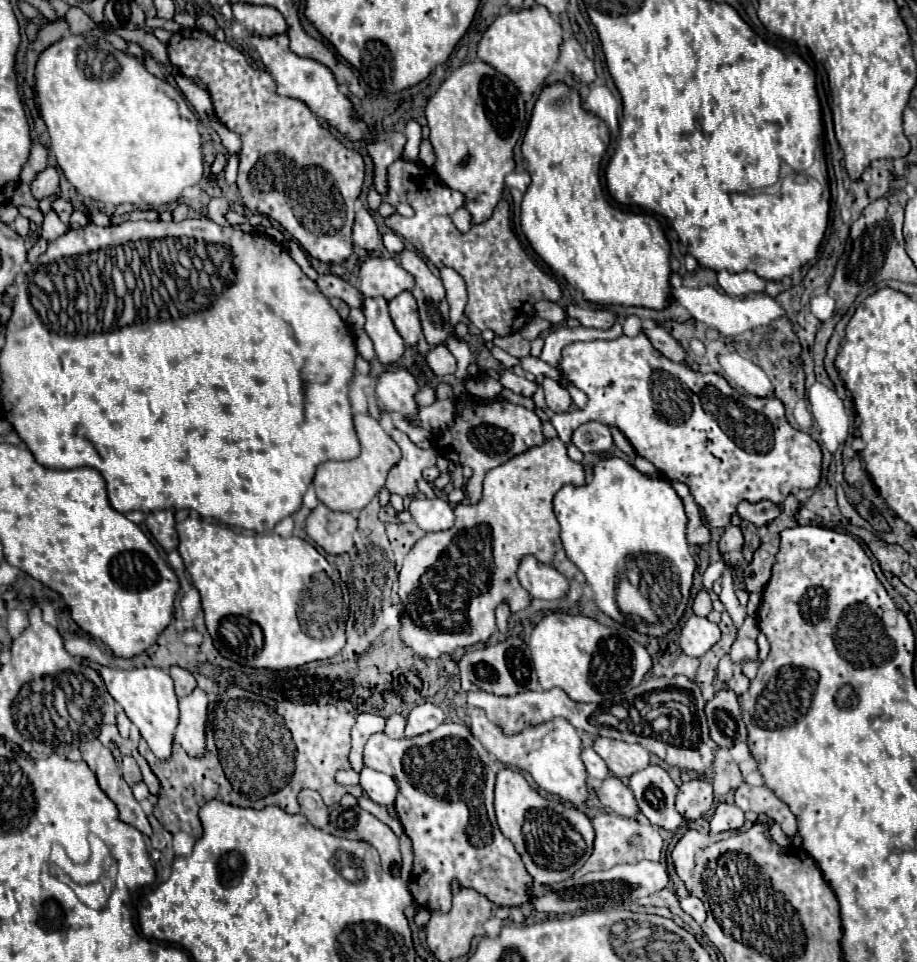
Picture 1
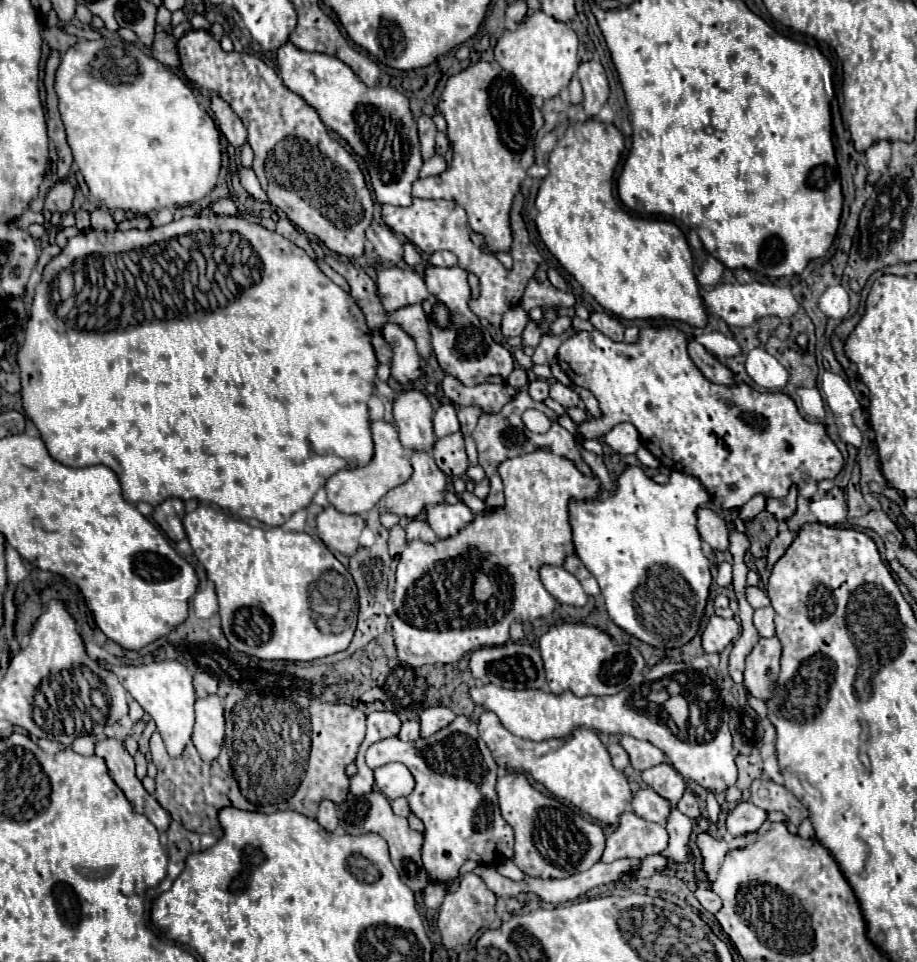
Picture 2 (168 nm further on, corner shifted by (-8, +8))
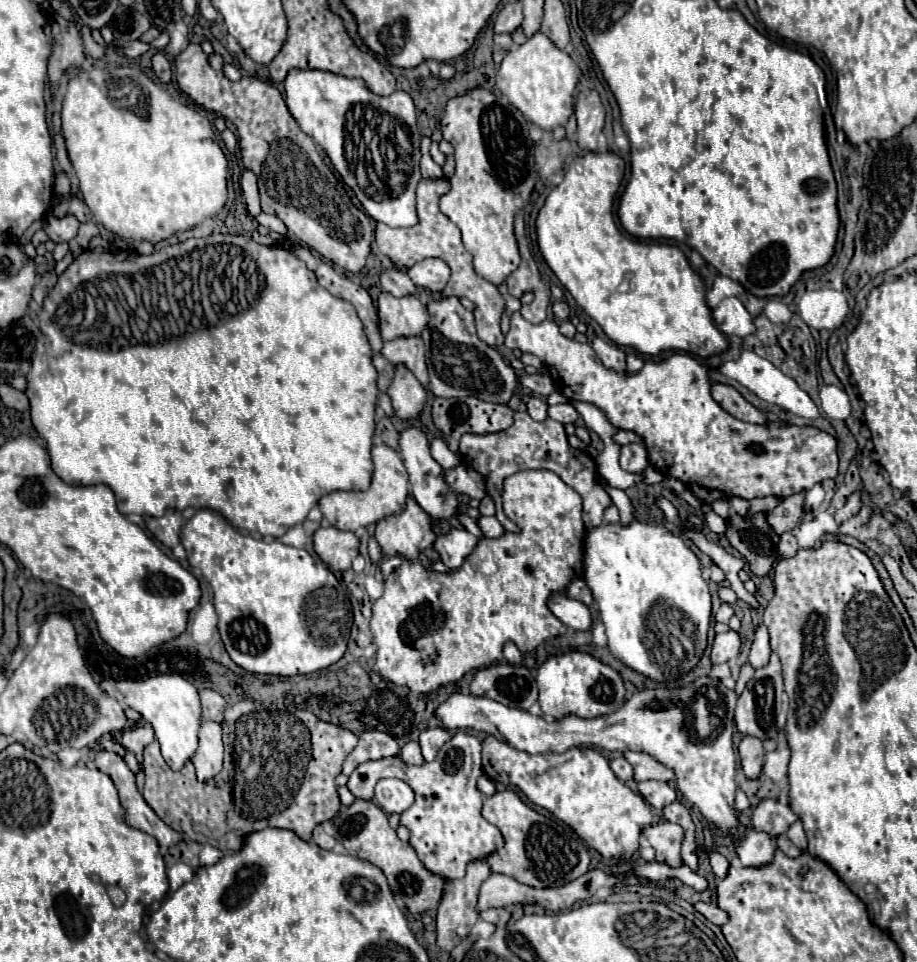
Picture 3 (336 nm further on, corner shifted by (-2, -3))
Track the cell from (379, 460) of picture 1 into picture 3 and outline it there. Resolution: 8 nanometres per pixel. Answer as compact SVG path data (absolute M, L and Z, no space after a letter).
M379 445L373 447L373 461L375 461L375 471L373 471L371 487L367 491L361 493L335 491L319 501L319 509L323 517L329 521L329 525L337 527L339 531L357 531L359 527L367 527L381 521L383 517L399 515L405 509L405 501L409 497L409 475L403 465L403 459L391 447Z

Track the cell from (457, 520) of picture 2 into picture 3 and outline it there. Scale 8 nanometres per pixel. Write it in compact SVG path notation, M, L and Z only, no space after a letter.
M451 529L451 535L447 535L447 539L439 539L439 543L435 543L433 547L447 567L459 569L477 547L477 541L479 539L465 529Z

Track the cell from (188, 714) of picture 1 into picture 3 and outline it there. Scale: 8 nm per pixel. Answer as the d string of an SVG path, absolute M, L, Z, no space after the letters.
M203 721L199 729L199 749L191 759L197 769L197 779L207 781L213 779L223 769L223 741L221 741L221 725Z

